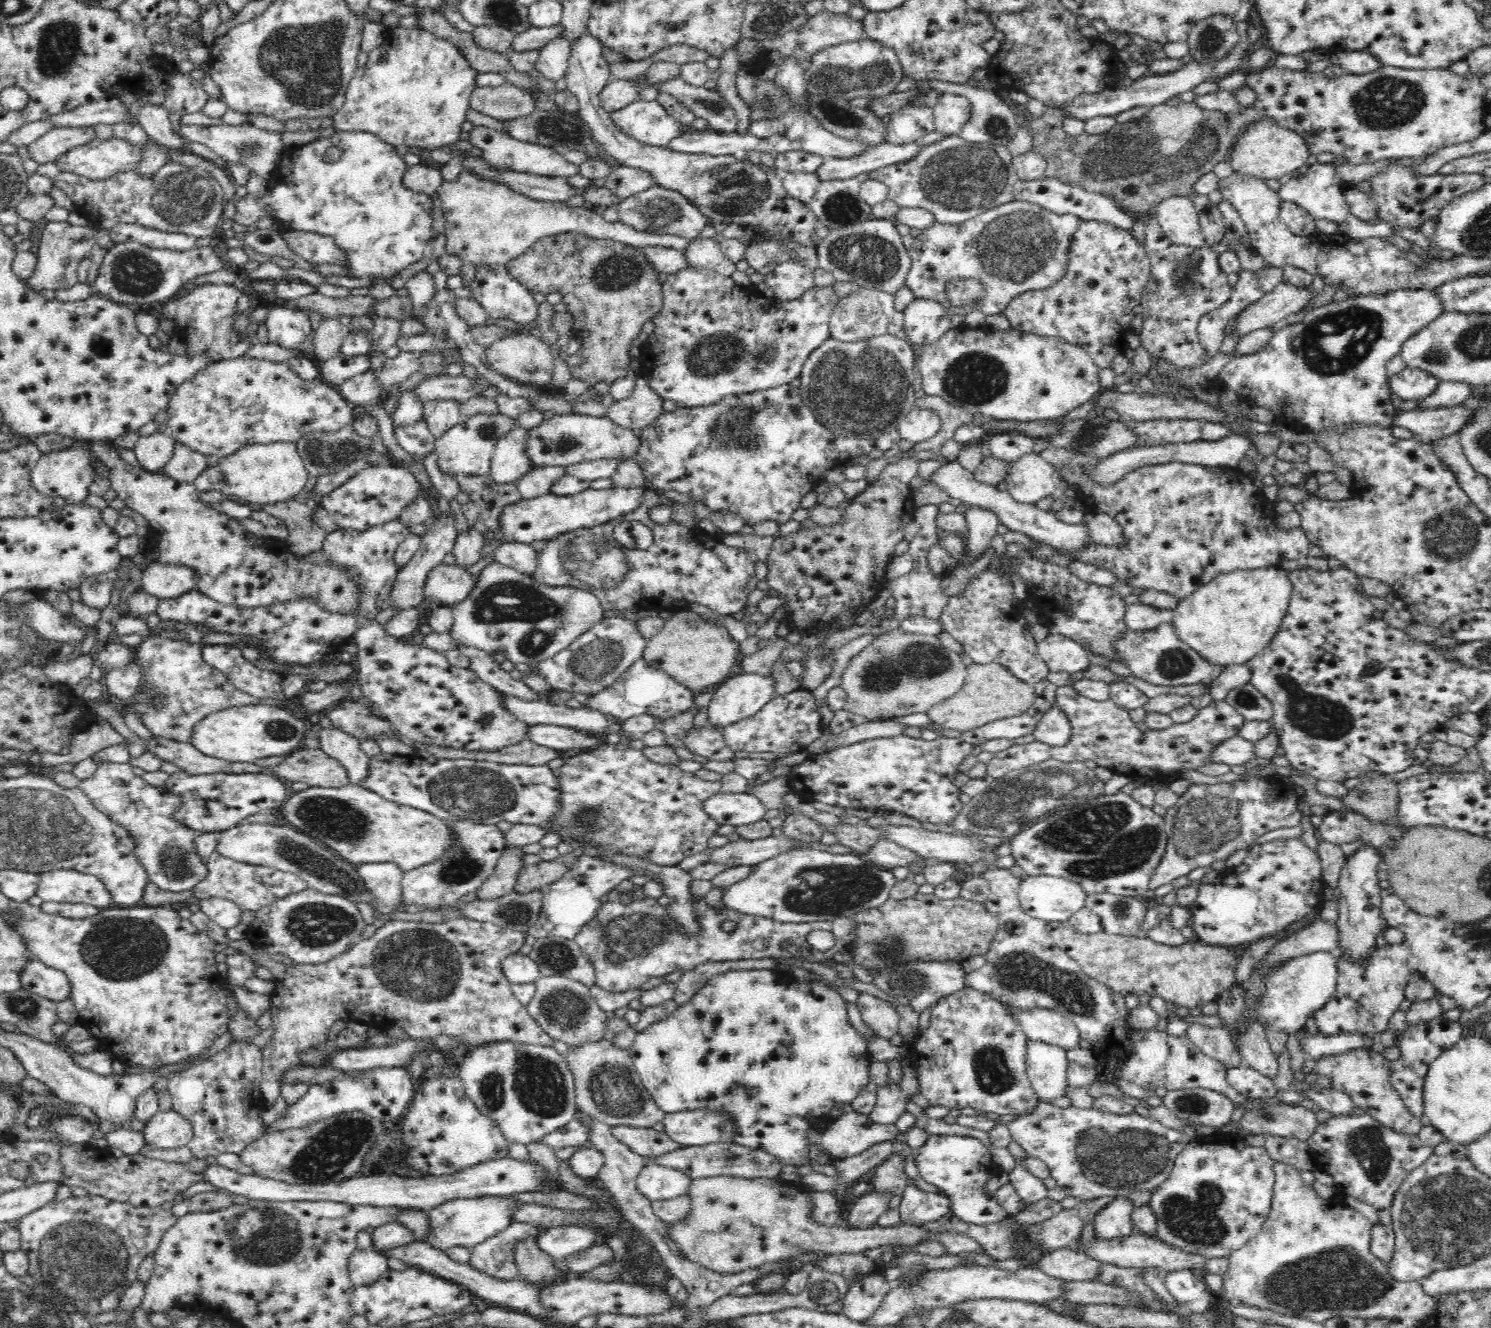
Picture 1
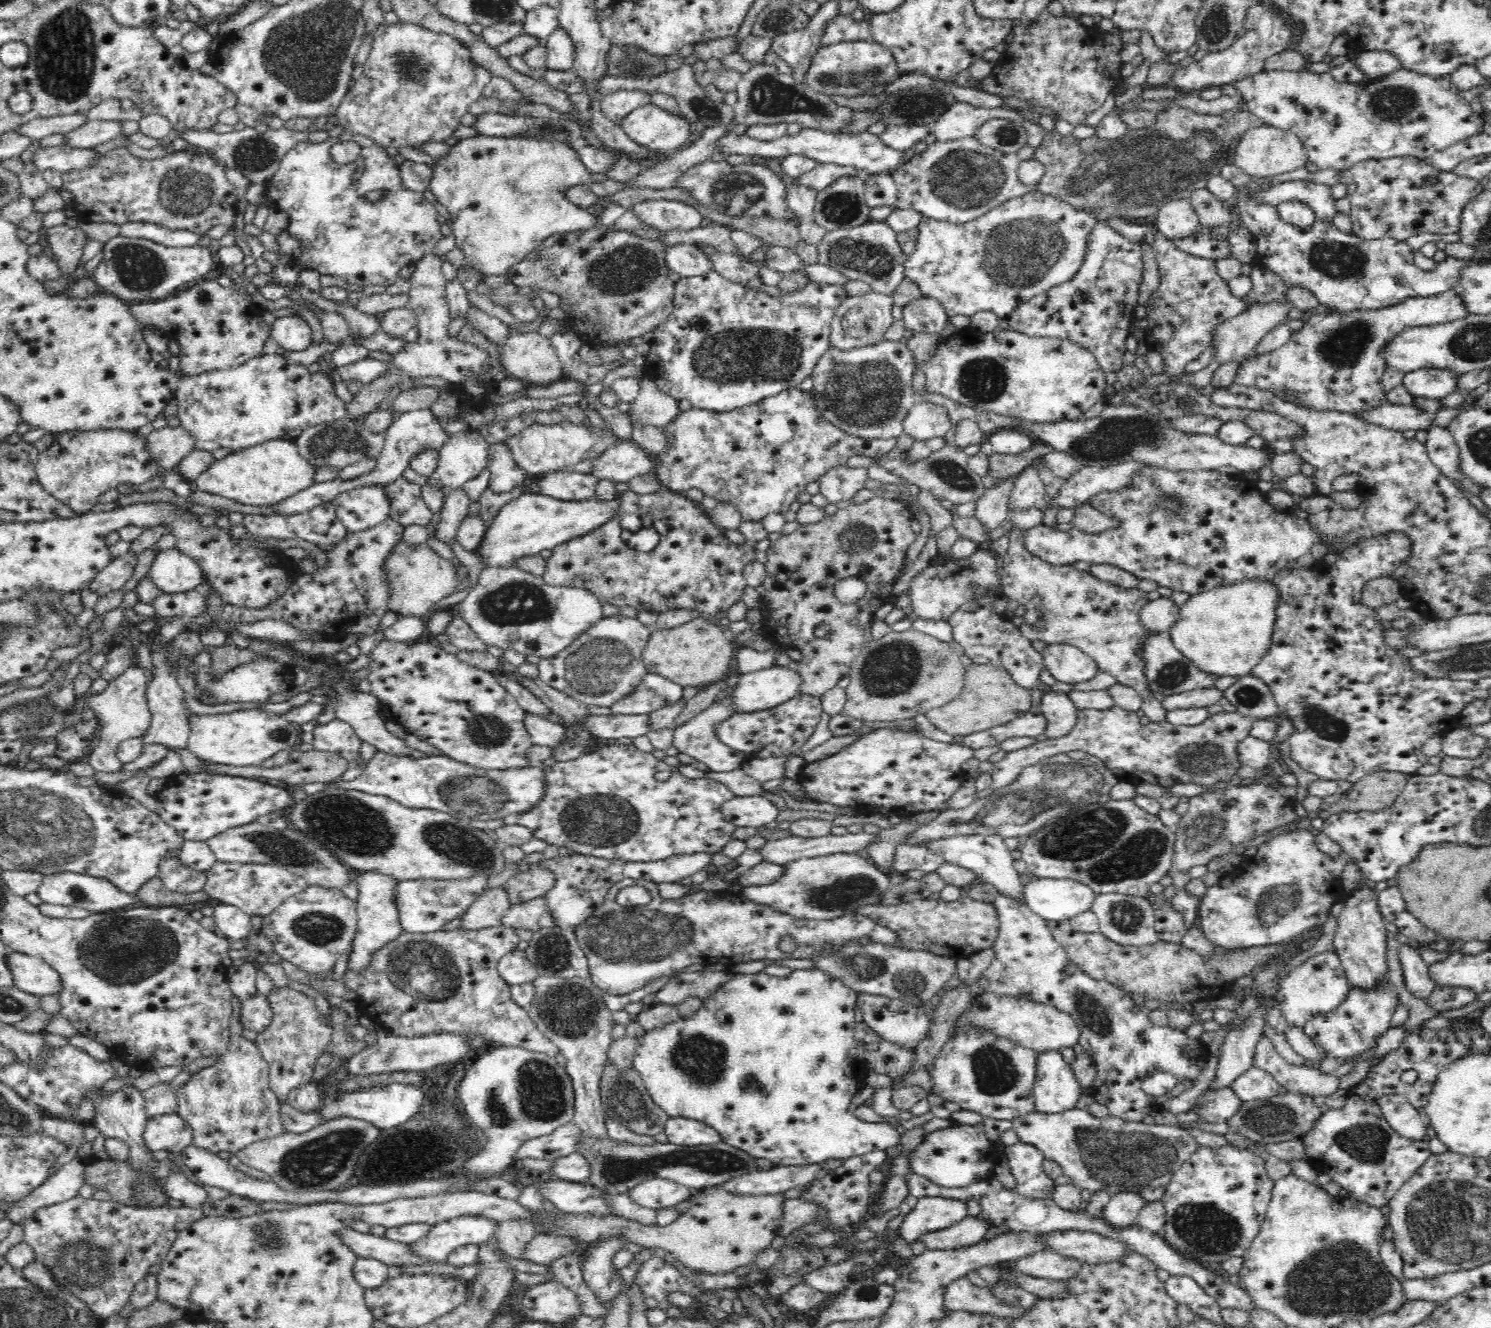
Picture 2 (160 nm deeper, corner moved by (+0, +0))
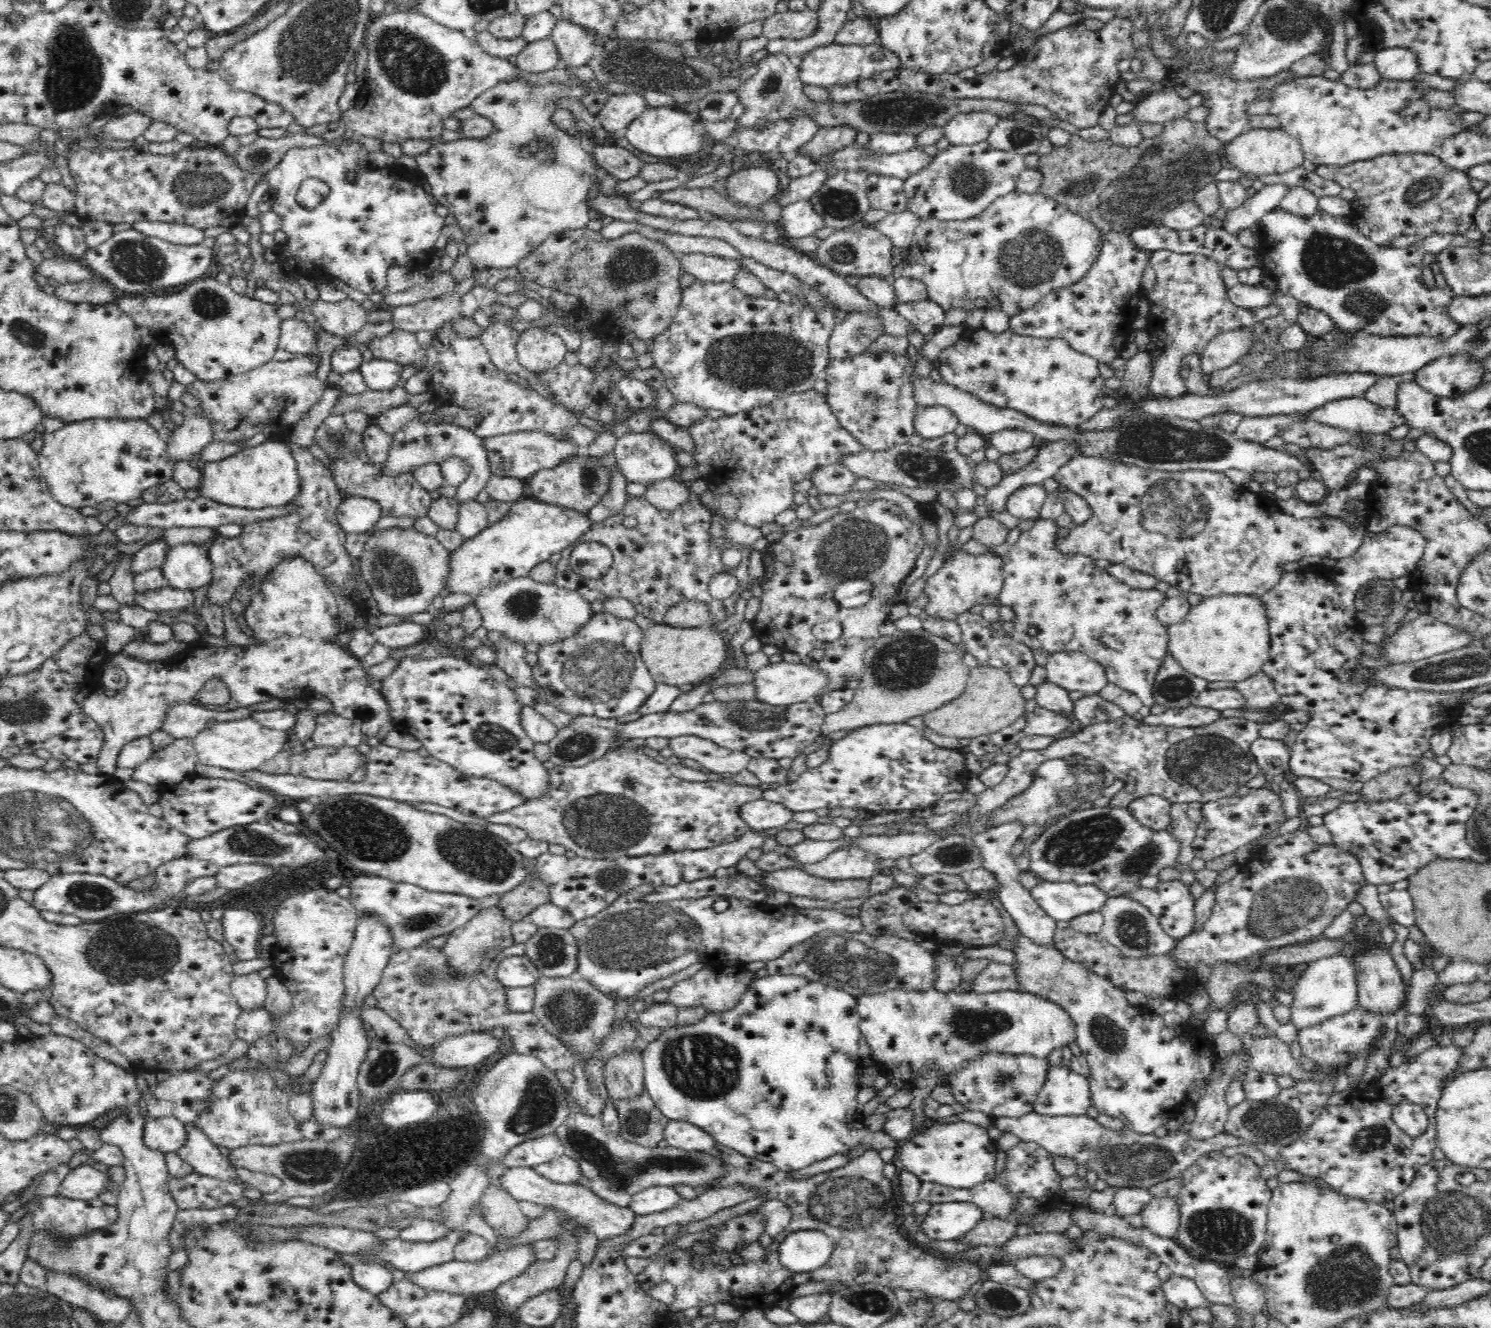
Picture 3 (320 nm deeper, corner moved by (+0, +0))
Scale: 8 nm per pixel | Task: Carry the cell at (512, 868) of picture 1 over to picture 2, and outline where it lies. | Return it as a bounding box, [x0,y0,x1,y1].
[460,886,510,930]

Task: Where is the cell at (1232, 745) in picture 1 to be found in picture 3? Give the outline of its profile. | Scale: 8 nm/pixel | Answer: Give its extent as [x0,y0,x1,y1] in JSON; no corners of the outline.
[1250,737,1290,781]

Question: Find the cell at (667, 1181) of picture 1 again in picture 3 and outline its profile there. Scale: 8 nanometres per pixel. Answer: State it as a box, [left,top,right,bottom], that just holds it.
[629,1186,683,1215]

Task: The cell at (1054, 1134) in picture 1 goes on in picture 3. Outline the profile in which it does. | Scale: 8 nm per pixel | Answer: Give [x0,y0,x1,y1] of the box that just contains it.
[992,1112,1247,1188]

